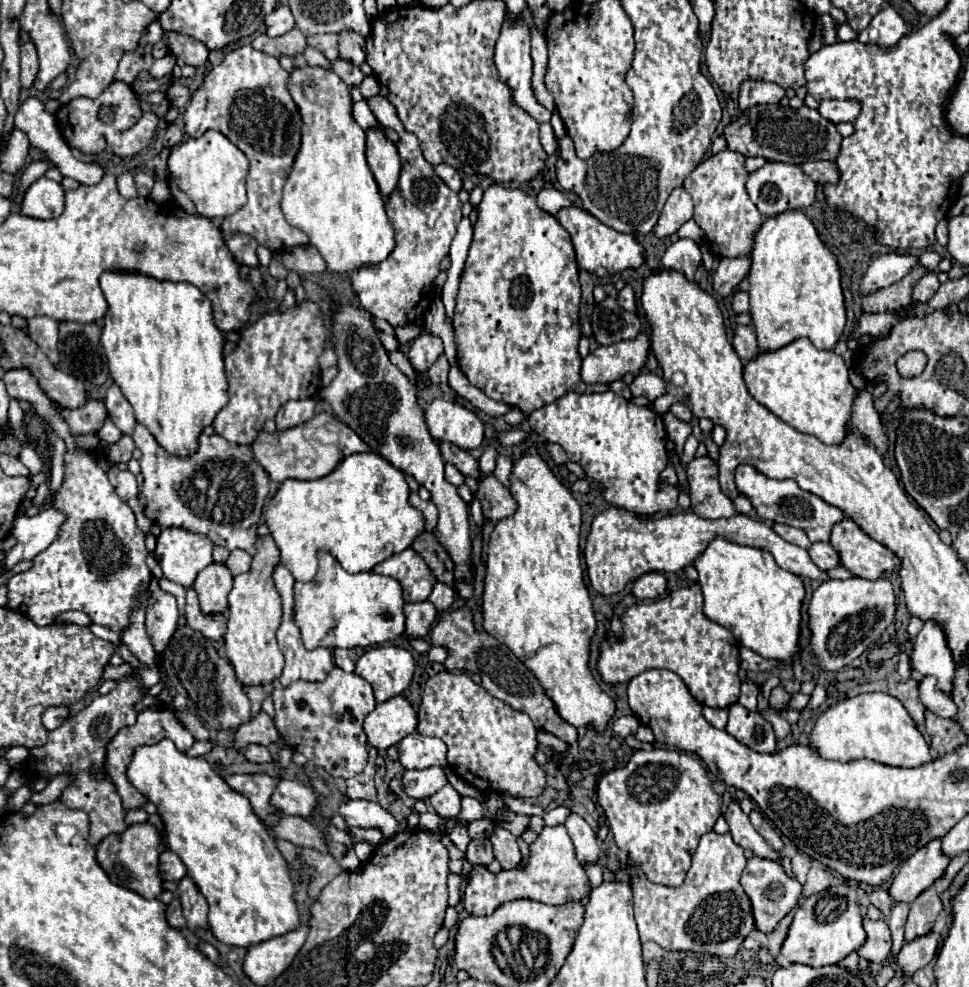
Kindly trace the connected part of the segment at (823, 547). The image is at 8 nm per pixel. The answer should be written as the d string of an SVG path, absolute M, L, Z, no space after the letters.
M814 543L810 549L808 549L812 561L820 567L820 569L836 569L840 567L840 555L836 555L836 549L830 545L830 543Z

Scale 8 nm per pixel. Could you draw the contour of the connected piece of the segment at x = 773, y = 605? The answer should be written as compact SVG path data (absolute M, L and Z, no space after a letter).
M714 537L702 555L694 559L698 571L698 583L704 593L704 615L714 623L720 623L732 631L740 645L760 653L766 659L790 661L798 653L798 635L800 635L800 609L804 601L802 579L790 571L784 571L776 565L768 551L730 543L726 537Z

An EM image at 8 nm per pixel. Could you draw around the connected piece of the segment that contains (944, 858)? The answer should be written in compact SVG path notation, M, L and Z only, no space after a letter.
M932 839L932 843L916 851L894 877L890 887L892 899L906 903L914 901L944 875L950 861L950 855L944 855L940 847L940 839Z

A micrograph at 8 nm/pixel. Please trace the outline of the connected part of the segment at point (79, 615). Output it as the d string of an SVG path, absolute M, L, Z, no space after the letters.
M71 610L60 614L57 621L60 621L60 623L74 623L84 627L87 627L92 623L87 614L76 610Z

